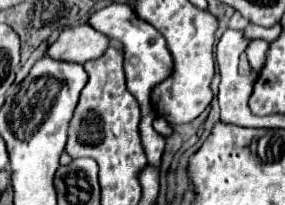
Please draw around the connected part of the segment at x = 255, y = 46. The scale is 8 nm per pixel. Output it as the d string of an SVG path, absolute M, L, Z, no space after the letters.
M251 41L245 49L247 53L247 59L249 59L249 65L253 71L261 71L265 67L265 57L267 57L267 49L269 49L269 43L265 41Z

